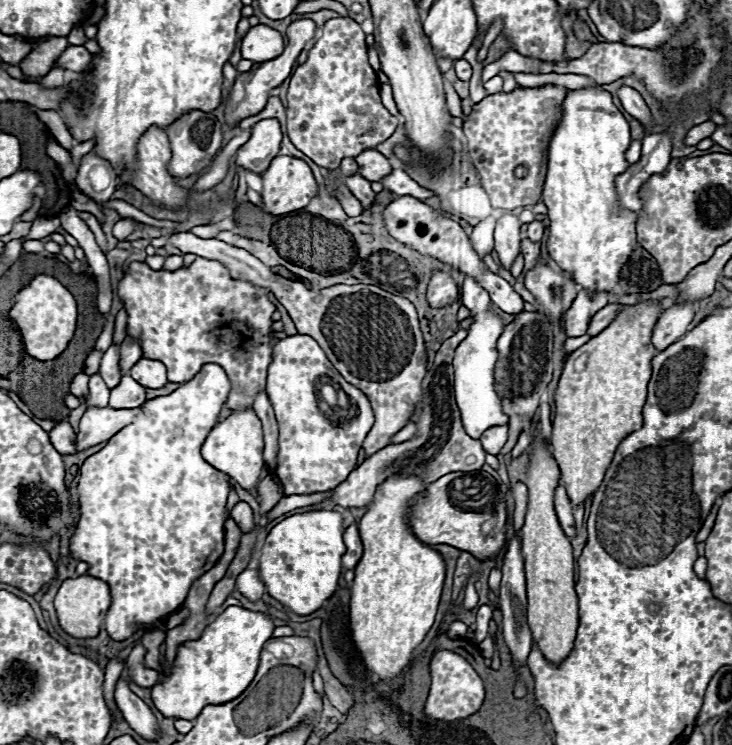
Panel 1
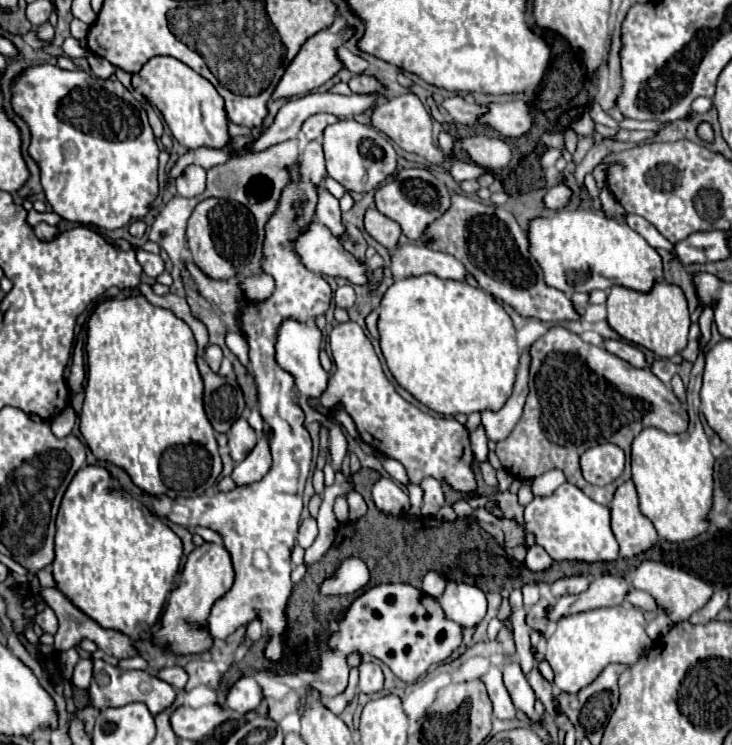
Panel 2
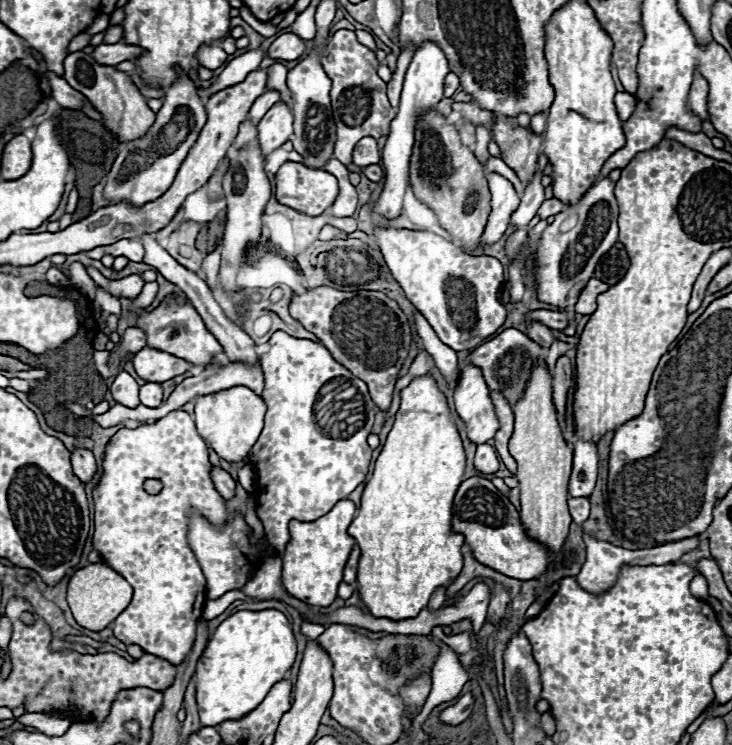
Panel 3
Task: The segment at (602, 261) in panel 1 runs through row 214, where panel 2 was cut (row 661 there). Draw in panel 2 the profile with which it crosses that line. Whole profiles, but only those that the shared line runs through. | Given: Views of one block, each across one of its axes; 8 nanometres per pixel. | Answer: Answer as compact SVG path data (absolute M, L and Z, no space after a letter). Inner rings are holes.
M612 606L596 608L580 614L564 616L556 622L556 630L546 638L546 660L554 670L554 684L570 694L576 694L588 686L608 664L632 666L652 646L646 634L646 620L640 608L634 606Z

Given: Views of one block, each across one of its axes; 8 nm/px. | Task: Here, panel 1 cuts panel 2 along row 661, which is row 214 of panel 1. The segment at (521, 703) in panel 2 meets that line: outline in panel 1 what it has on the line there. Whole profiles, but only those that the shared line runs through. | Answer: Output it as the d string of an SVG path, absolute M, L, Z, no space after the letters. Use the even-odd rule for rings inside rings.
M504 214L496 222L494 230L494 250L506 270L514 264L516 256L520 254L520 220L516 214Z

